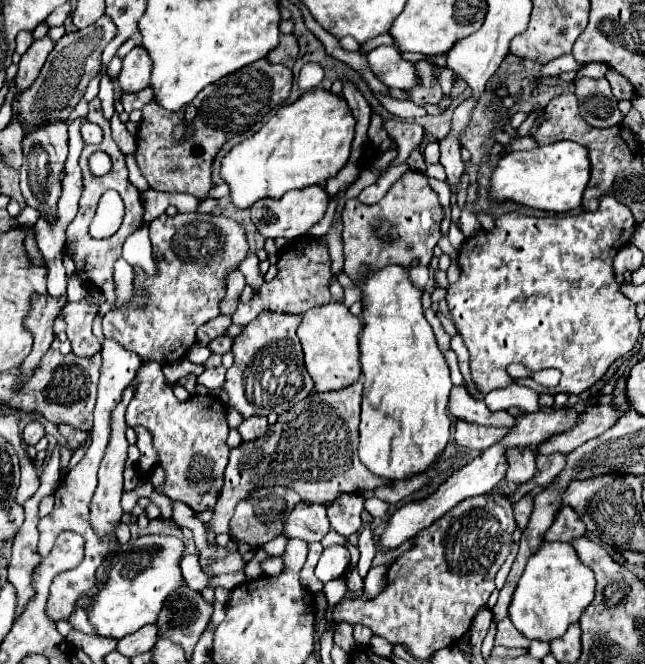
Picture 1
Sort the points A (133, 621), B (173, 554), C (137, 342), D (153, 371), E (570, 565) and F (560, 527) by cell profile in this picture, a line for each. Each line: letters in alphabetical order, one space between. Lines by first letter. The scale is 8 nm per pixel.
A B
C
D
E
F

